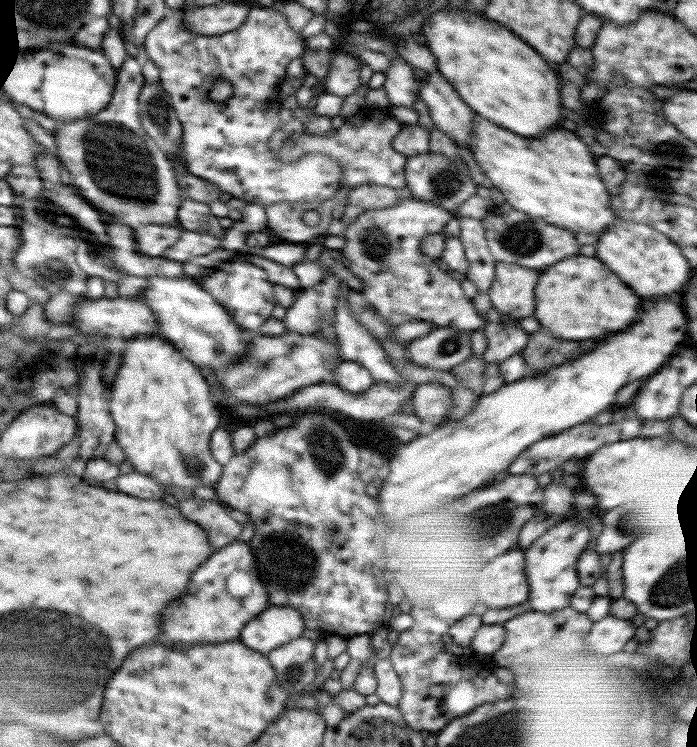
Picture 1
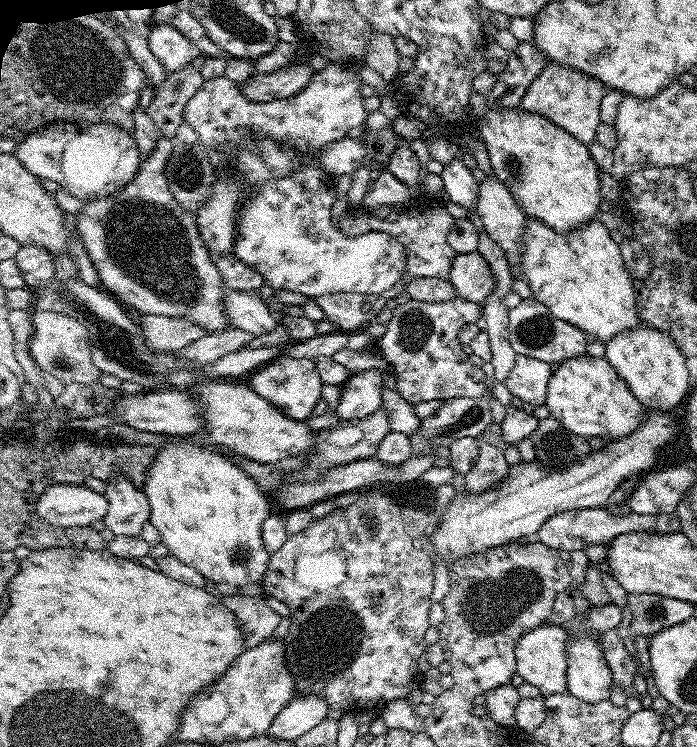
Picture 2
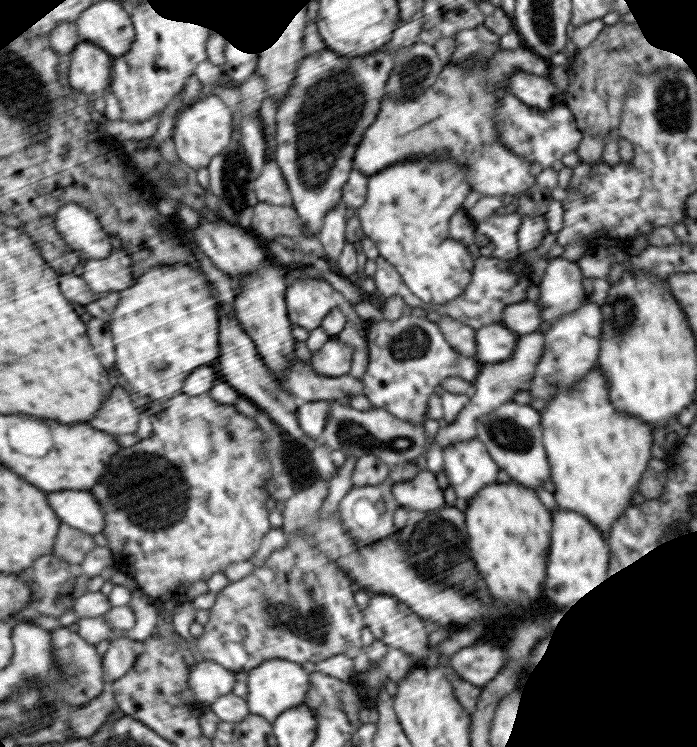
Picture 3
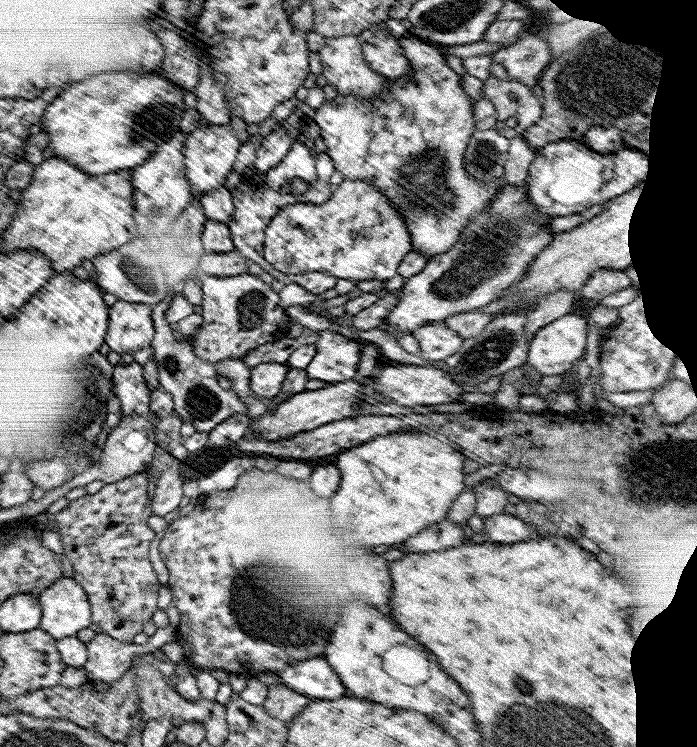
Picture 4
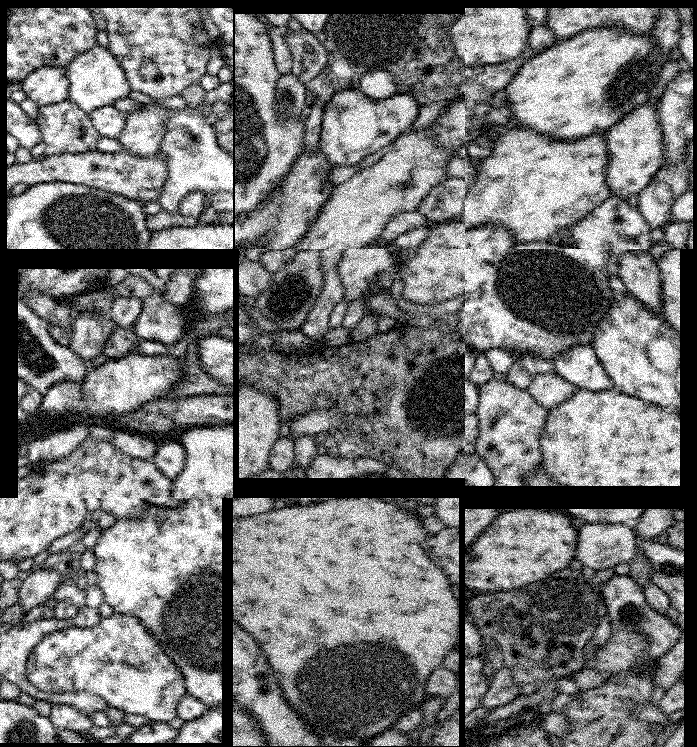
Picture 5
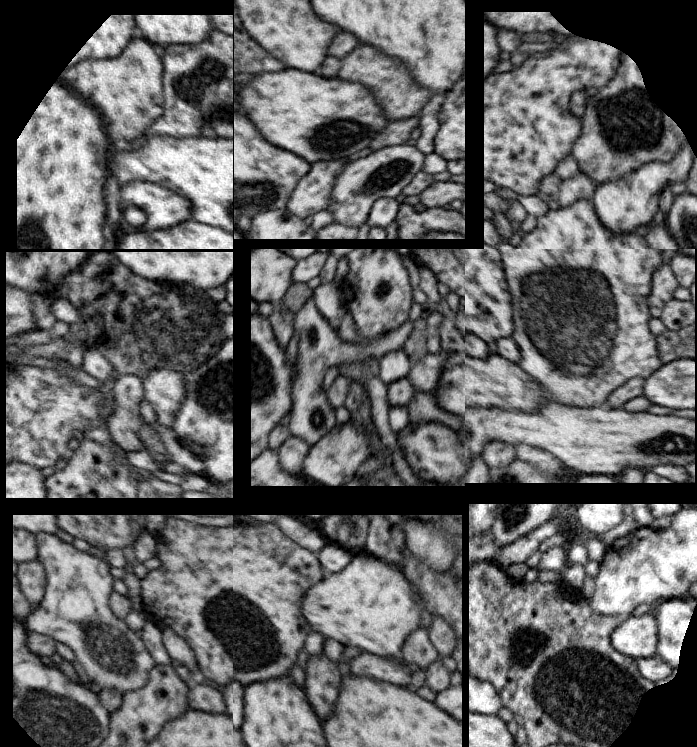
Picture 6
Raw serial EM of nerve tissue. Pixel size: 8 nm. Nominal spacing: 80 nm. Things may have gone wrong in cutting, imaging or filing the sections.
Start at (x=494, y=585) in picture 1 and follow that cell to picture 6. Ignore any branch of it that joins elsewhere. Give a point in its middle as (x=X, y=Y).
(x=15, y=490)

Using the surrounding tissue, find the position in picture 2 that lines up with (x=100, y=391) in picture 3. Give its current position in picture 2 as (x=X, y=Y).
(x=222, y=618)

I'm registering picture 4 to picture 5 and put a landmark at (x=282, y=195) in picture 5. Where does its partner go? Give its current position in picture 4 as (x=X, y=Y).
(x=481, y=240)

